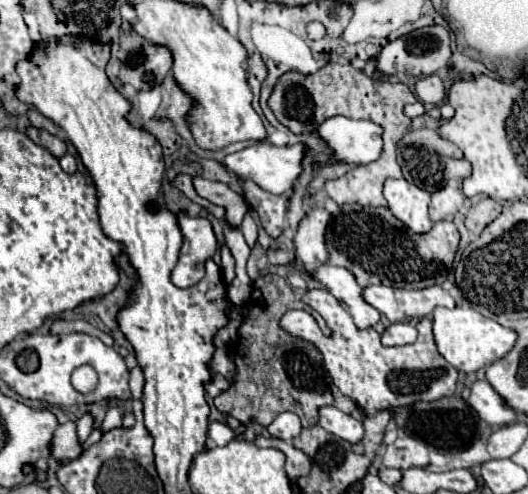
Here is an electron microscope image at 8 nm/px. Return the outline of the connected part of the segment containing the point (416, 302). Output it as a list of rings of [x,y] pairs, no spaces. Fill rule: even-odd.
[[[366,286],[362,298],[384,314],[390,322],[404,322],[410,318],[424,318],[436,306],[452,308],[454,298],[440,286],[422,290],[398,290],[388,286]]]

